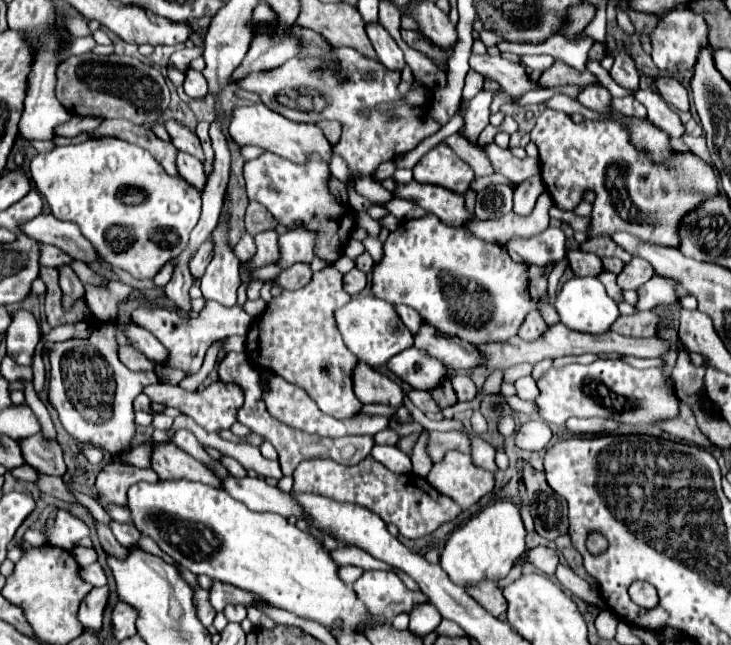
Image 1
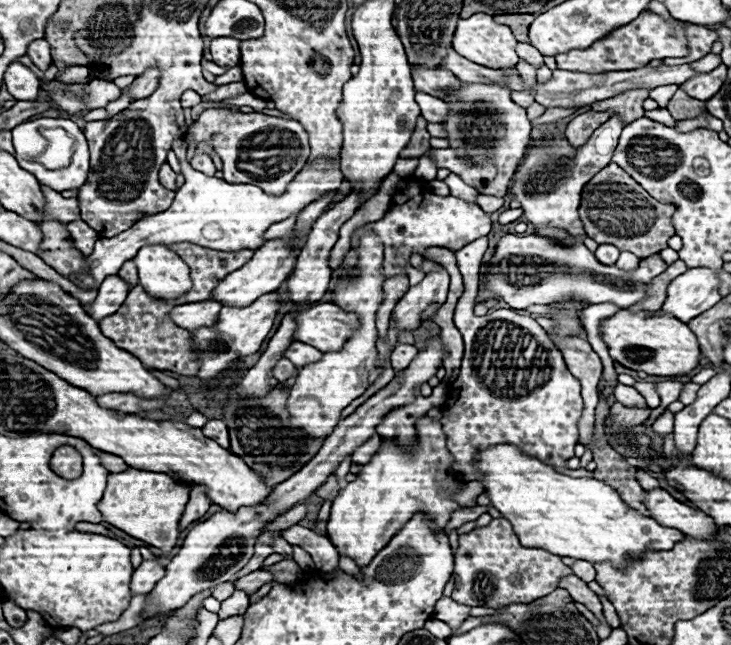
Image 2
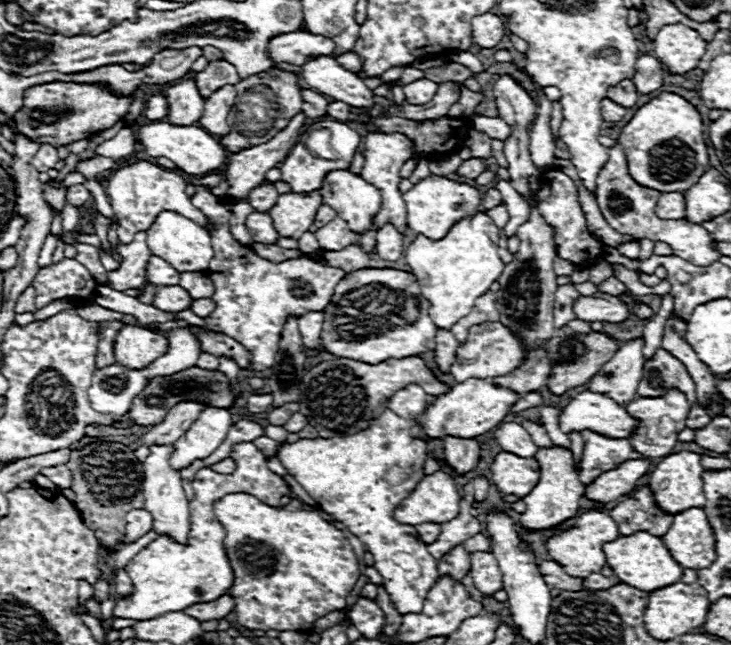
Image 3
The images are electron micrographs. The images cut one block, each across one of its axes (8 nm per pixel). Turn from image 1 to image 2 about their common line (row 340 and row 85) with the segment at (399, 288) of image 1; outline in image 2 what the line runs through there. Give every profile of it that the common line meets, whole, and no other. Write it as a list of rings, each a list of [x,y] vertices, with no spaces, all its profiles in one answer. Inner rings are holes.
[[[468,84],[460,90],[452,90],[450,94],[458,96],[458,100],[448,102],[452,106],[448,106],[448,120],[444,122],[448,132],[446,140],[450,142],[450,148],[458,150],[458,156],[466,160],[494,160],[498,174],[488,186],[480,188],[480,194],[502,198],[508,192],[508,184],[516,172],[516,166],[524,158],[524,152],[530,144],[532,126],[526,118],[526,110],[510,100],[510,88],[504,84]]]

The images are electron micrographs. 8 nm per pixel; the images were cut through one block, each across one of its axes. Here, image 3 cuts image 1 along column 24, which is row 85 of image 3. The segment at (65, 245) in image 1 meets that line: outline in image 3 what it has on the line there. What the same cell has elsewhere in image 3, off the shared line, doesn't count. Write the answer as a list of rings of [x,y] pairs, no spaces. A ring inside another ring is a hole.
[[[226,84],[226,86],[218,88],[214,94],[210,94],[204,104],[200,126],[204,130],[210,130],[210,134],[214,134],[214,136],[228,134],[230,128],[226,124],[226,116],[230,112],[230,108],[234,106],[234,100],[236,100],[236,88],[232,84]]]

